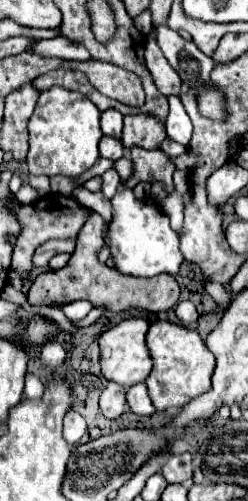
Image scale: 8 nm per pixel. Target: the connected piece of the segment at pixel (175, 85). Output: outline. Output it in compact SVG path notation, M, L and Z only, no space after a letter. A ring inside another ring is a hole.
M150 36L148 44L146 44L146 66L150 70L150 74L154 76L154 84L158 86L158 90L164 96L170 94L180 94L180 76L174 72L174 68L168 64L168 60L164 60L164 54L158 50L156 40Z

